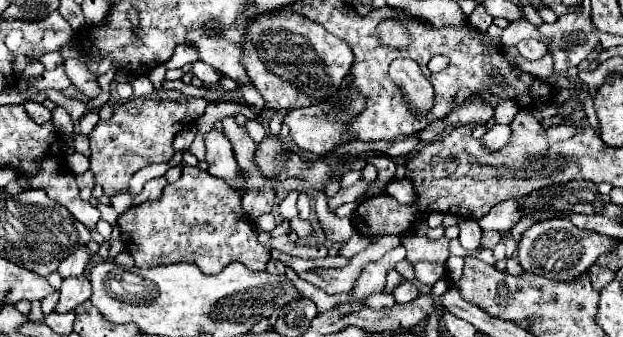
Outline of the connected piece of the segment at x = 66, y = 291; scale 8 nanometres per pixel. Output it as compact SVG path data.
M85 276L77 278L65 278L61 286L61 296L55 306L55 312L71 312L75 310L83 300L91 298L91 284Z

